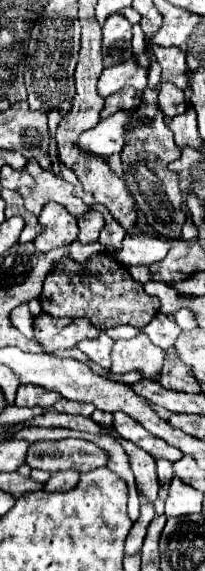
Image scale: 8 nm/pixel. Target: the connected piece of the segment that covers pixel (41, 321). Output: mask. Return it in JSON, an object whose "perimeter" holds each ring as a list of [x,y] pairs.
{"perimeter":[[[41,313],[35,319],[35,341],[43,345],[45,353],[55,353],[59,349],[71,349],[79,341],[93,339],[99,335],[99,329],[89,325],[85,319],[71,321],[69,319],[55,319],[47,313]]]}

